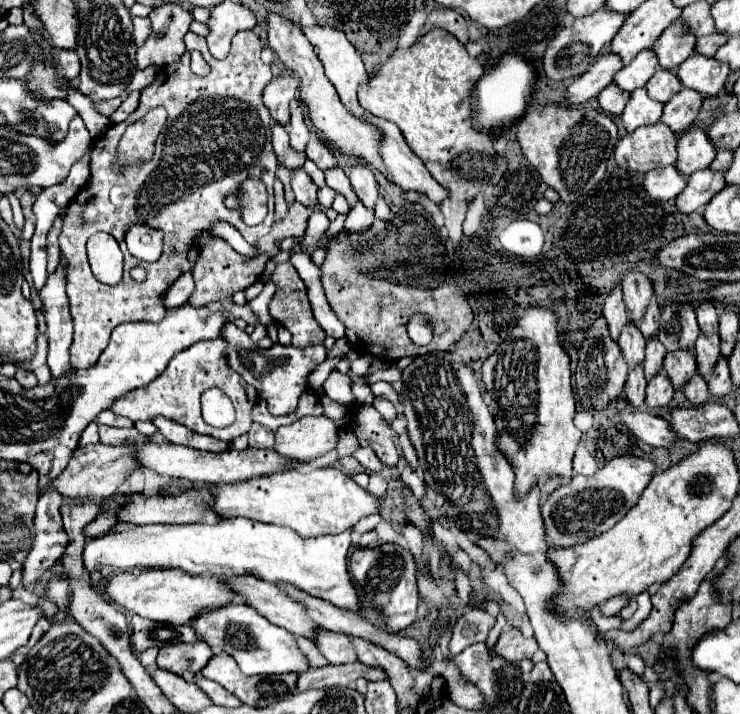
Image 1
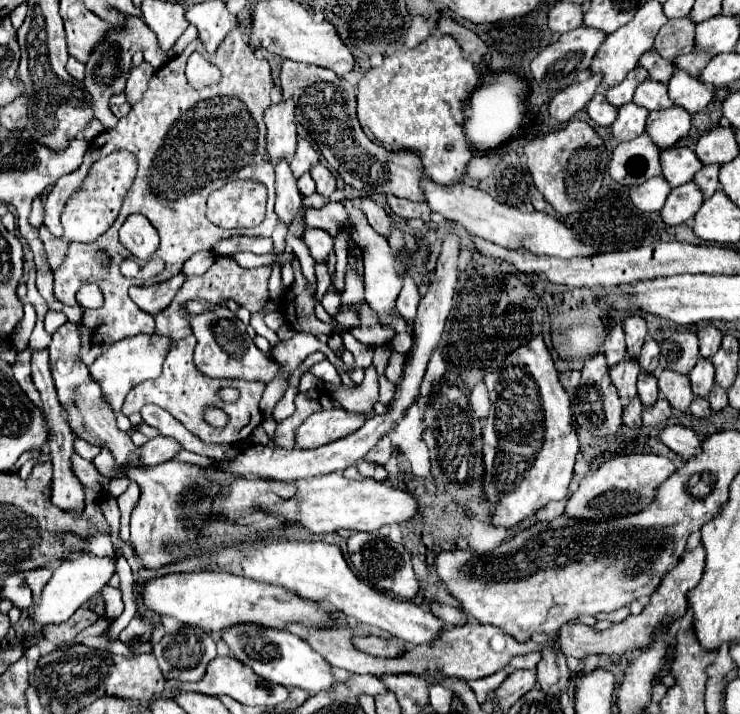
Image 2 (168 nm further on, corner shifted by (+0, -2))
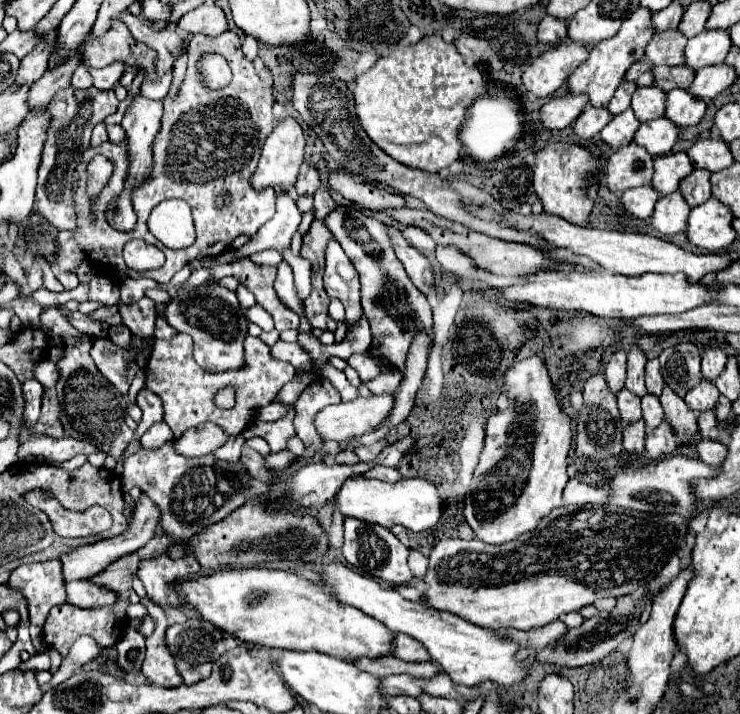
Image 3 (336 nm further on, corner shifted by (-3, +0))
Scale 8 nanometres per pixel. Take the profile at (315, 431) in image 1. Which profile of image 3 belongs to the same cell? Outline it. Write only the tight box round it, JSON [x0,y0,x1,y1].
[314,395,394,441]

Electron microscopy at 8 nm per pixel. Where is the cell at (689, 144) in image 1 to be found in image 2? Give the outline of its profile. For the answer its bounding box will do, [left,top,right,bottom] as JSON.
[661,147,703,187]

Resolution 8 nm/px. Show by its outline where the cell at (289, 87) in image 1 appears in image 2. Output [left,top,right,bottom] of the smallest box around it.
[265,101,297,165]

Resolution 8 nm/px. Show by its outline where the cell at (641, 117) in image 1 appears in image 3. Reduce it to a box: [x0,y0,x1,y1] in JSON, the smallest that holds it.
[600,109,640,147]

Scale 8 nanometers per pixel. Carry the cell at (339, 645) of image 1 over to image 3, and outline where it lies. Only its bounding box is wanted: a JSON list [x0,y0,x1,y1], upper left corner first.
[392,633,430,661]

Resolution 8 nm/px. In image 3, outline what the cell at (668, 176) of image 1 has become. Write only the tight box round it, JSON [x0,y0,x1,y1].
[622,185,658,219]

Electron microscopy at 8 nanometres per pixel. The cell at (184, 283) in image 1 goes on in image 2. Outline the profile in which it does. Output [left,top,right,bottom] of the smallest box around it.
[129,273,185,315]

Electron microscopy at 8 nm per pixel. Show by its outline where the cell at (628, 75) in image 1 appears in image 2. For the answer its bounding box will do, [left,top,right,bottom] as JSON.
[605,67,647,107]

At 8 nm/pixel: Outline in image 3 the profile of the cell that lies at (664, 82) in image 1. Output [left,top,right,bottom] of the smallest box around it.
[632,85,666,121]

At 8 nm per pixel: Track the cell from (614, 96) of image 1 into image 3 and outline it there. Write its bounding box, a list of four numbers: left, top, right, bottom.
[574,105,614,141]

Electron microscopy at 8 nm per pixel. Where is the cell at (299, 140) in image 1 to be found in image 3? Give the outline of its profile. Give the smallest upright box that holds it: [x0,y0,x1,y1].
[296,163,320,195]

